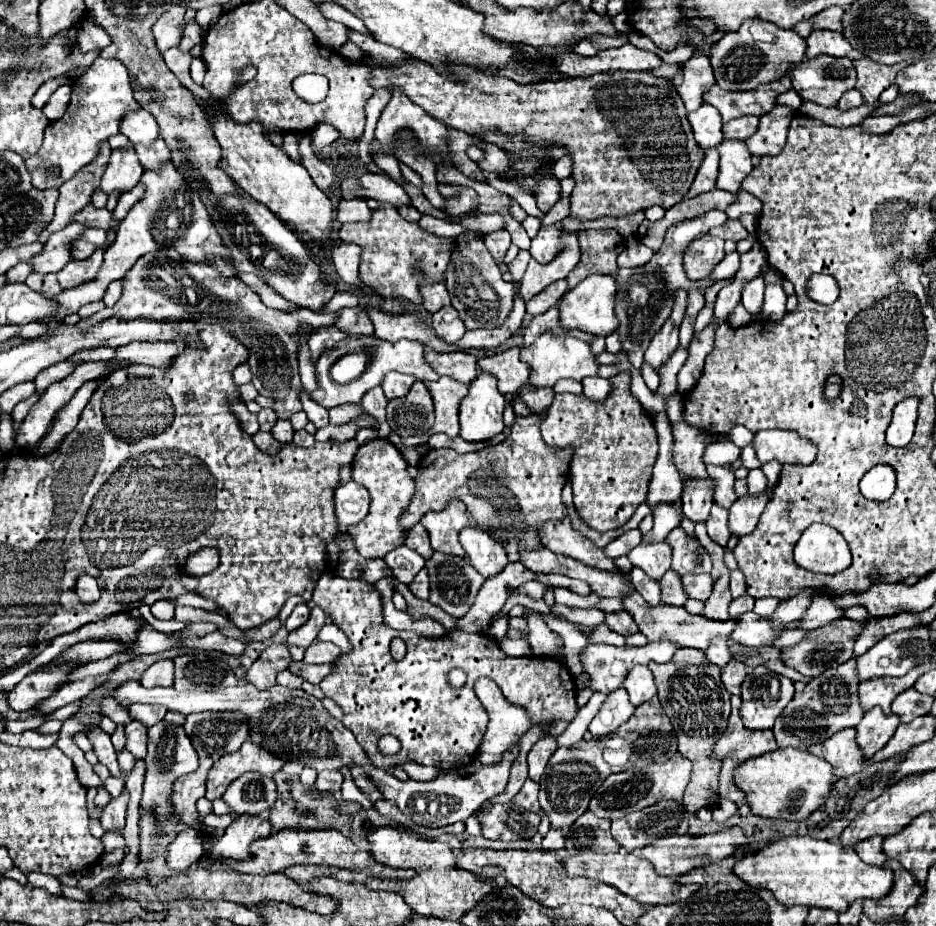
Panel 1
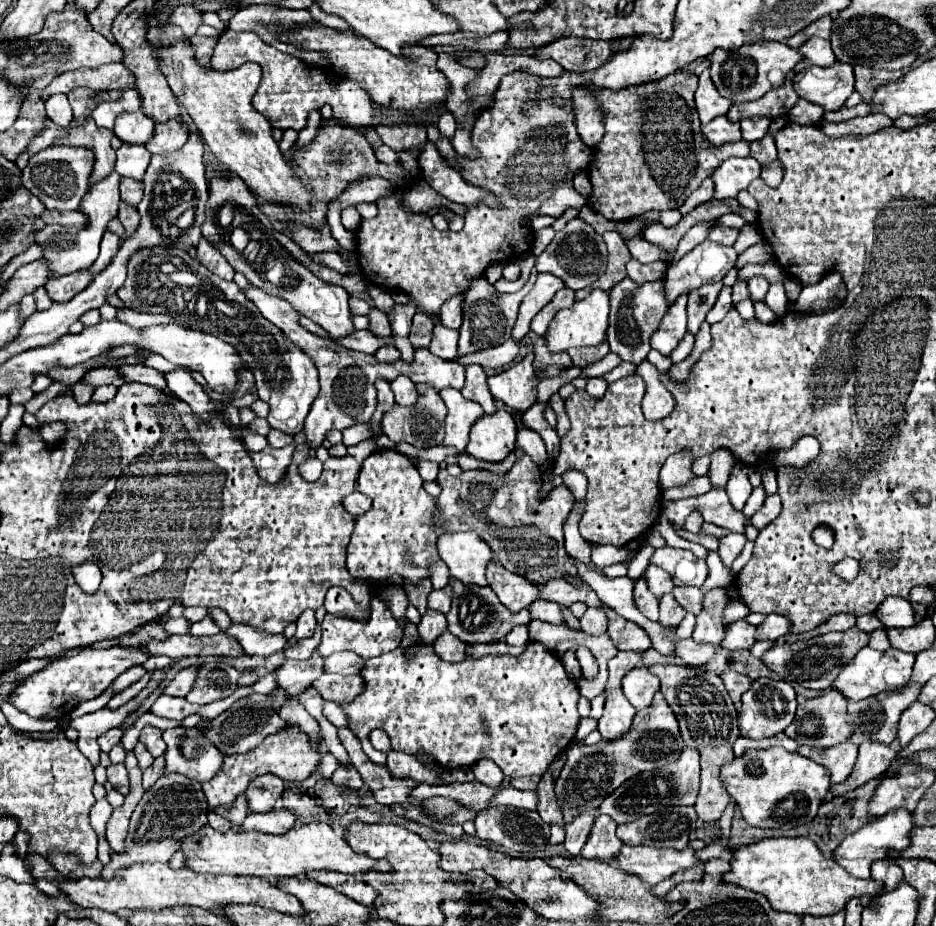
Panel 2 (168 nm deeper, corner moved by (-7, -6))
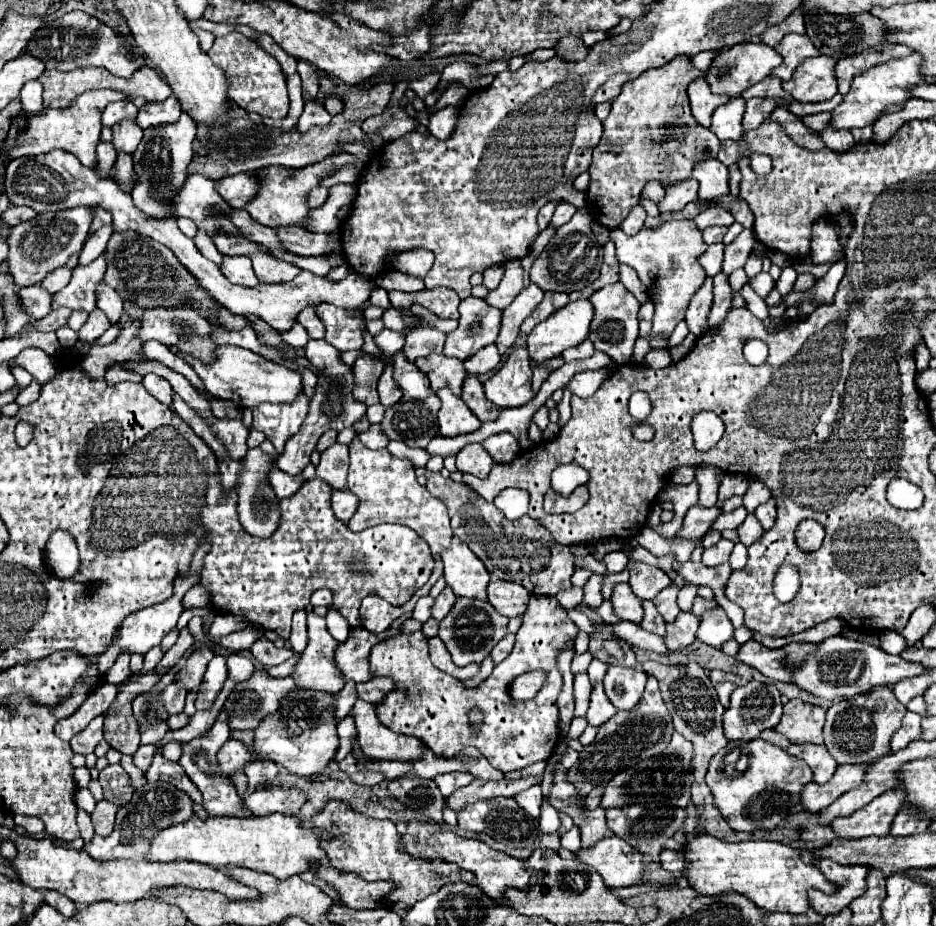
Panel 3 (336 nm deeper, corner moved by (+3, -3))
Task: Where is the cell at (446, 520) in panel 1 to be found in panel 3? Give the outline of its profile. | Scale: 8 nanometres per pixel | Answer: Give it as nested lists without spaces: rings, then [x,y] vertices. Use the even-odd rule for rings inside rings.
[[[452,538],[452,546],[442,552],[444,562],[444,578],[456,596],[480,598],[486,600],[486,586],[490,582],[490,574],[486,566],[460,538]]]

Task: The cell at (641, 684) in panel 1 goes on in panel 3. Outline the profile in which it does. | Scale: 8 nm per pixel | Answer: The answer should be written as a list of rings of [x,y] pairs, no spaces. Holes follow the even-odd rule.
[[[610,666],[604,676],[604,690],[618,710],[632,710],[642,698],[646,680],[648,676],[640,668]]]

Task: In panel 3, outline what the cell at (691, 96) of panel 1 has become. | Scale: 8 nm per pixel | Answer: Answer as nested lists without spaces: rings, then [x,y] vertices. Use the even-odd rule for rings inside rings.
[[[698,78],[694,80],[690,86],[688,86],[688,98],[690,98],[690,108],[692,108],[692,116],[696,118],[698,124],[702,126],[710,126],[710,116],[712,112],[726,104],[730,98],[728,96],[716,96],[710,92],[710,86],[704,78]]]

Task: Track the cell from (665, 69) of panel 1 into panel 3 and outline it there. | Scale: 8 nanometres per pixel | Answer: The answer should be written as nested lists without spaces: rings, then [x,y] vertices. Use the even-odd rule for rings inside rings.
[[[716,50],[704,51],[692,57],[691,62],[697,69],[706,71],[716,54],[718,54]]]

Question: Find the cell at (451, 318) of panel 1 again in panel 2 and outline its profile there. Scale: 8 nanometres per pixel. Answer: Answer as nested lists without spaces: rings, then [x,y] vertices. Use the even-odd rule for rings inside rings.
[[[436,325],[432,331],[432,341],[428,345],[428,351],[442,357],[442,359],[456,359],[456,343],[458,343],[458,331],[448,329],[444,325]]]

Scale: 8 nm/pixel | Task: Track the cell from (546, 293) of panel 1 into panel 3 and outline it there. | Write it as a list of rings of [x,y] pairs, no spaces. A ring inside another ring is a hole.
[[[546,292],[544,294],[544,300],[536,306],[536,310],[522,322],[522,326],[520,326],[520,330],[524,332],[524,334],[528,334],[538,322],[542,322],[542,320],[546,320],[552,312],[556,312],[558,308],[562,308],[562,306],[566,306],[570,300],[568,300],[568,294],[560,294],[560,292]]]

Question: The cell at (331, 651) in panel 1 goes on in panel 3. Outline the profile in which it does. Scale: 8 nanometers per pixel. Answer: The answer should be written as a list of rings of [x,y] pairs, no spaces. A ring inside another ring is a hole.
[[[406,613],[393,621],[391,626],[380,634],[370,634],[366,628],[356,626],[350,630],[350,635],[346,642],[338,644],[334,652],[334,662],[336,668],[342,672],[344,680],[354,680],[354,682],[366,682],[370,680],[370,666],[368,666],[368,654],[374,644],[382,642],[389,635],[401,633],[402,623],[411,618],[412,613]]]

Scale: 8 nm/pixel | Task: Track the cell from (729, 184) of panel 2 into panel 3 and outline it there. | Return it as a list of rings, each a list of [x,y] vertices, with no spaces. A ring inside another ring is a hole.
[[[704,160],[696,164],[692,176],[700,182],[700,188],[698,188],[700,200],[712,200],[730,192],[728,188],[730,170],[720,160]]]

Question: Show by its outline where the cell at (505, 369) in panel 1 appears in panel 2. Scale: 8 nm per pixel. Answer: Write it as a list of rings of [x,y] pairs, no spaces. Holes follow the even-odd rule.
[[[528,353],[520,363],[510,369],[488,377],[490,393],[496,401],[502,401],[510,411],[528,411],[536,403],[538,377],[532,369],[534,353]]]

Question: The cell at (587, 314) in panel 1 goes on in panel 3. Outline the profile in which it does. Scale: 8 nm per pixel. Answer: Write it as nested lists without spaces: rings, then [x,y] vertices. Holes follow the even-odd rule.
[[[580,298],[568,302],[544,322],[536,324],[528,334],[528,352],[534,360],[550,360],[560,356],[566,348],[578,346],[588,338],[588,328],[594,308],[590,300]]]

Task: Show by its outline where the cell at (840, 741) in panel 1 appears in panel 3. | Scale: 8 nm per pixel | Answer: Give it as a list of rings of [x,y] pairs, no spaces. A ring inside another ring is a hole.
[[[790,744],[790,754],[802,758],[814,772],[814,782],[826,784],[836,772],[836,760],[830,756],[824,744]]]

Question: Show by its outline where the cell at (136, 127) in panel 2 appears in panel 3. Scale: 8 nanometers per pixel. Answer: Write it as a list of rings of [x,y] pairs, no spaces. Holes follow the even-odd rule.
[[[122,100],[122,102],[112,102],[106,106],[106,110],[102,112],[102,124],[106,128],[112,128],[114,124],[122,122],[122,120],[136,120],[138,108],[130,102],[130,100]]]

